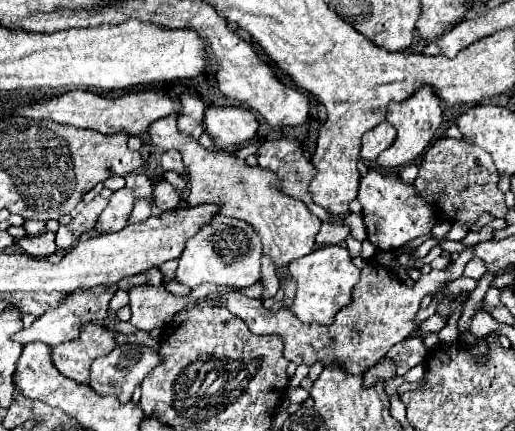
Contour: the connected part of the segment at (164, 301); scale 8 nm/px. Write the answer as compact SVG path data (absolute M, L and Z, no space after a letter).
M134 287L128 291L130 295L130 307L132 307L132 319L130 323L138 329L152 331L156 327L164 327L172 321L172 317L190 307L196 305L196 299L190 297L176 297L168 293L164 287Z

